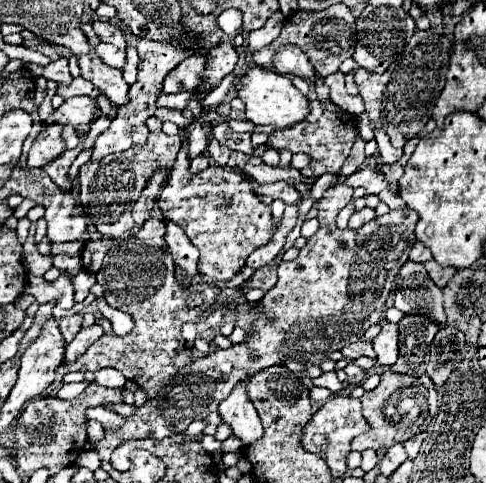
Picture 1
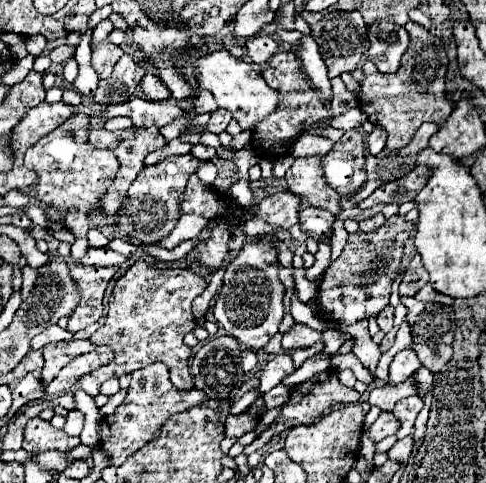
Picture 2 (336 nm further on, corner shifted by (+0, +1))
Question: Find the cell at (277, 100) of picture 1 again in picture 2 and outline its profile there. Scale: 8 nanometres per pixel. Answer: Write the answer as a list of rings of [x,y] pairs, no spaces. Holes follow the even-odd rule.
[[[216,50],[210,52],[206,56],[200,56],[194,64],[194,76],[196,82],[200,84],[200,88],[212,92],[216,104],[220,108],[226,108],[228,112],[232,112],[234,120],[238,120],[238,124],[242,126],[242,130],[252,130],[256,120],[262,120],[264,116],[272,114],[278,106],[280,94],[276,90],[272,90],[262,76],[258,76],[258,72],[252,70],[252,66],[244,60],[234,58],[228,50]]]

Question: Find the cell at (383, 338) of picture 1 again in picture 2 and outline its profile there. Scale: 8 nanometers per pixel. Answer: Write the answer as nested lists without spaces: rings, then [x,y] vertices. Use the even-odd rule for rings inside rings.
[[[412,348],[408,350],[402,350],[394,356],[392,364],[390,364],[390,382],[392,384],[400,384],[404,380],[408,380],[410,376],[414,376],[420,368],[420,360],[416,356],[416,352]]]

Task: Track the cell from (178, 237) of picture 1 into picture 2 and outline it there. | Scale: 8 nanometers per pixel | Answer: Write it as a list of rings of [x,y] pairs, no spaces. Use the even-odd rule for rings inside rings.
[[[192,154],[168,156],[156,166],[144,166],[144,170],[128,188],[128,194],[116,214],[116,232],[120,236],[130,236],[142,244],[154,244],[166,238],[180,218],[180,200],[184,196],[188,176],[192,176],[200,166],[202,160],[194,158]]]

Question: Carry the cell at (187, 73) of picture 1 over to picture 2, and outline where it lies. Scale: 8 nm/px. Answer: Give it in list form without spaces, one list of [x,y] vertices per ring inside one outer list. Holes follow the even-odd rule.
[[[146,74],[142,78],[142,92],[144,92],[146,100],[154,100],[154,102],[162,102],[162,100],[170,98],[168,88],[162,84],[162,80],[158,76],[152,76],[152,74]]]

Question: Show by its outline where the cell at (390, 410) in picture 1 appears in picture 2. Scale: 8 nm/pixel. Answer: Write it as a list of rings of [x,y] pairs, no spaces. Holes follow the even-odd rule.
[[[382,412],[382,414],[378,416],[378,420],[368,428],[366,434],[368,434],[368,438],[370,438],[374,444],[378,444],[378,442],[384,440],[386,436],[396,434],[398,426],[400,426],[400,422],[394,418],[394,414],[390,414],[390,412]]]

